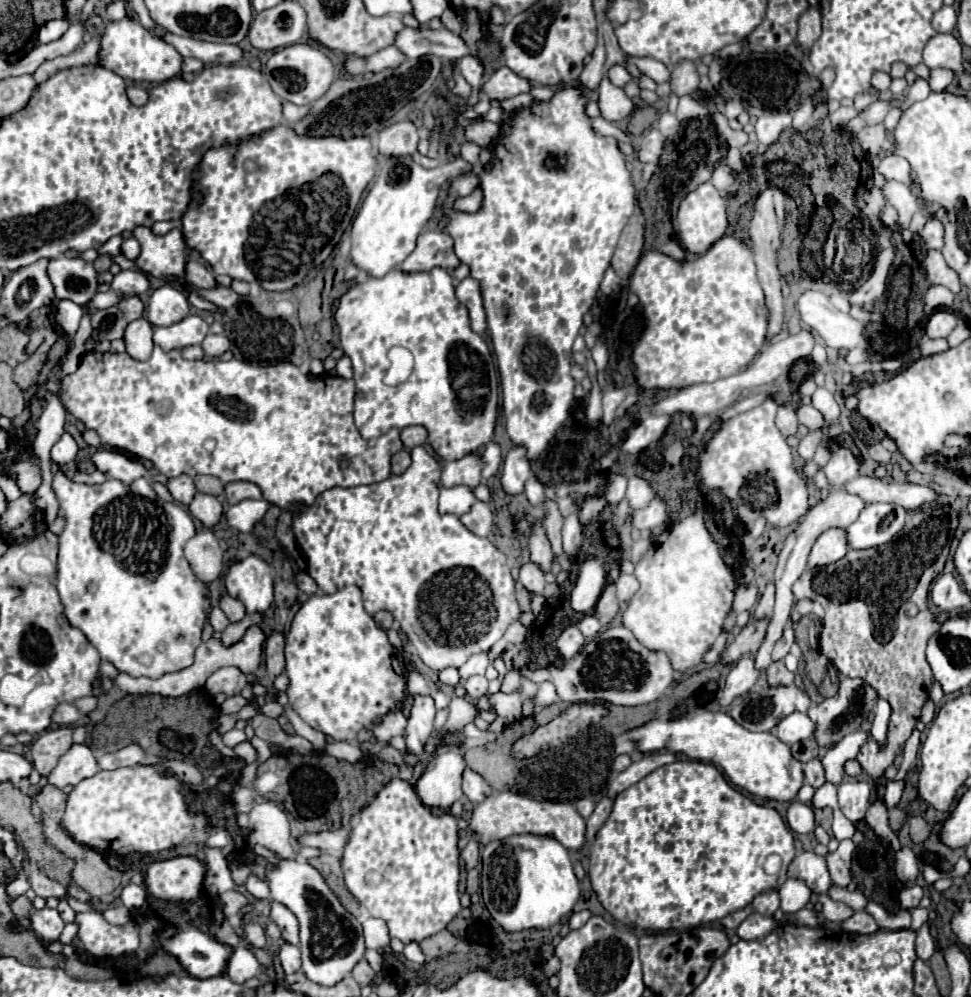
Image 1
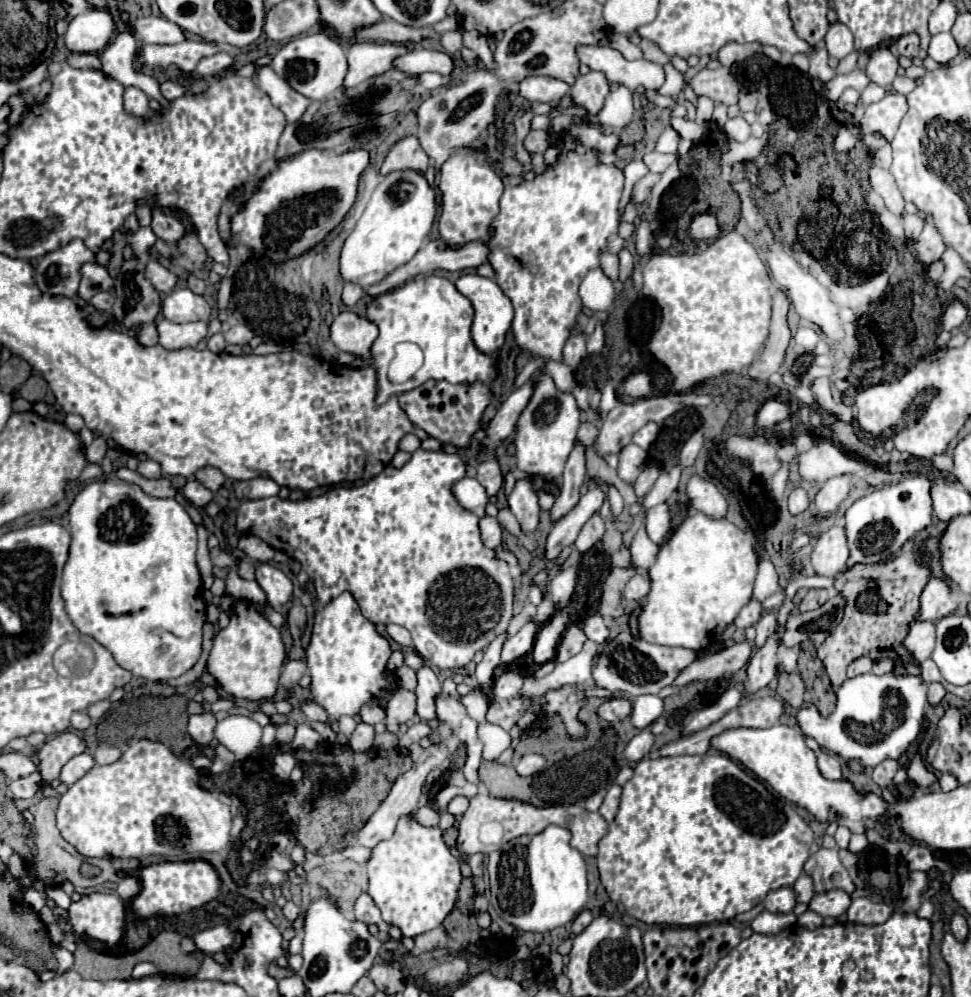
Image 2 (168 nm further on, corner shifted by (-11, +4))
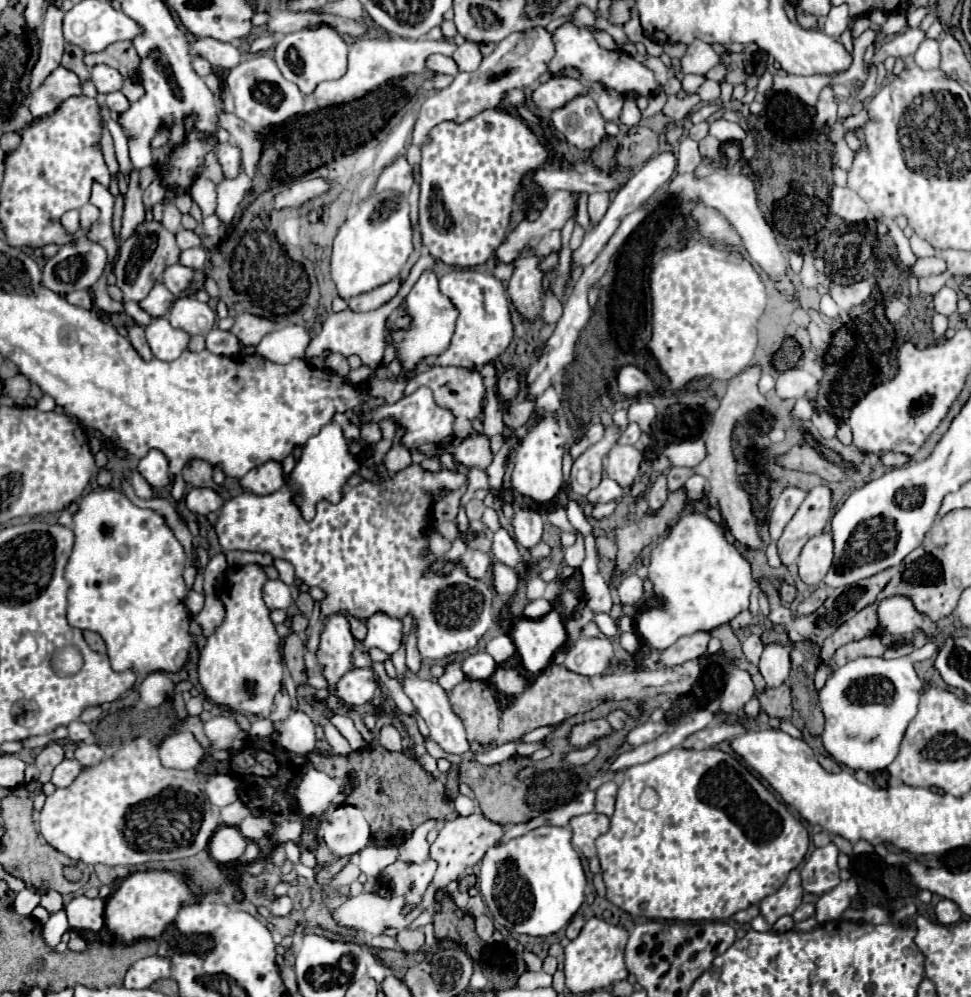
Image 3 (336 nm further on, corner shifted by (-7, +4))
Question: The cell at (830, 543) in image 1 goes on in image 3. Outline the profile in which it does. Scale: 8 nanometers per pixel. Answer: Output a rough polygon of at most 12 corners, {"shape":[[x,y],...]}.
{"shape":[[813,536],[799,556],[799,578],[819,584],[833,562],[833,536]]}

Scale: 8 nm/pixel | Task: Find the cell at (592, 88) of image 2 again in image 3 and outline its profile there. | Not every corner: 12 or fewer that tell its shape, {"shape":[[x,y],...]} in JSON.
{"shape":[[593,94],[553,110],[551,124],[579,150],[595,148],[605,120]]}

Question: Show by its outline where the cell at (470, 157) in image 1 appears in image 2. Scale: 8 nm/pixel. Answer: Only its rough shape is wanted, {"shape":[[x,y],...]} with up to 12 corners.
{"shape":[[487,142],[439,168],[439,238],[487,244],[503,180]]}

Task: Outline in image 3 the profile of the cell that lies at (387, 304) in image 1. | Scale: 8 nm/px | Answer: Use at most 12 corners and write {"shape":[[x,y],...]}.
{"shape":[[425,270],[387,334],[403,372],[449,348],[457,308]]}

